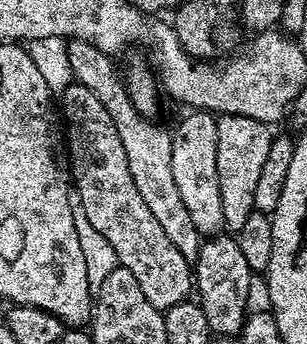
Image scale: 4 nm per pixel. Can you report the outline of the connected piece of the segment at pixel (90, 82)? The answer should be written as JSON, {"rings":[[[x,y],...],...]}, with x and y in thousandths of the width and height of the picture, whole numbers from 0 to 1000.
{"rings":[[[238,119],[225,125],[225,163],[241,233],[296,259],[296,270],[336,294],[336,317],[362,328],[362,352],[375,352],[375,375],[388,375],[388,410],[401,410],[401,445],[414,445],[414,491],[427,491],[427,515],[440,515],[440,549],[453,549],[453,573],[466,573],[479,608],[492,608],[505,642],[518,642],[531,677],[544,677],[557,712],[570,712],[570,724],[583,724],[603,753],[638,756],[661,689],[648,666],[635,666],[609,605],[596,599],[596,570],[570,538],[570,512],[557,494],[560,390],[508,369],[495,343],[446,326],[397,209],[381,209],[355,154],[329,151],[303,128]]]}

